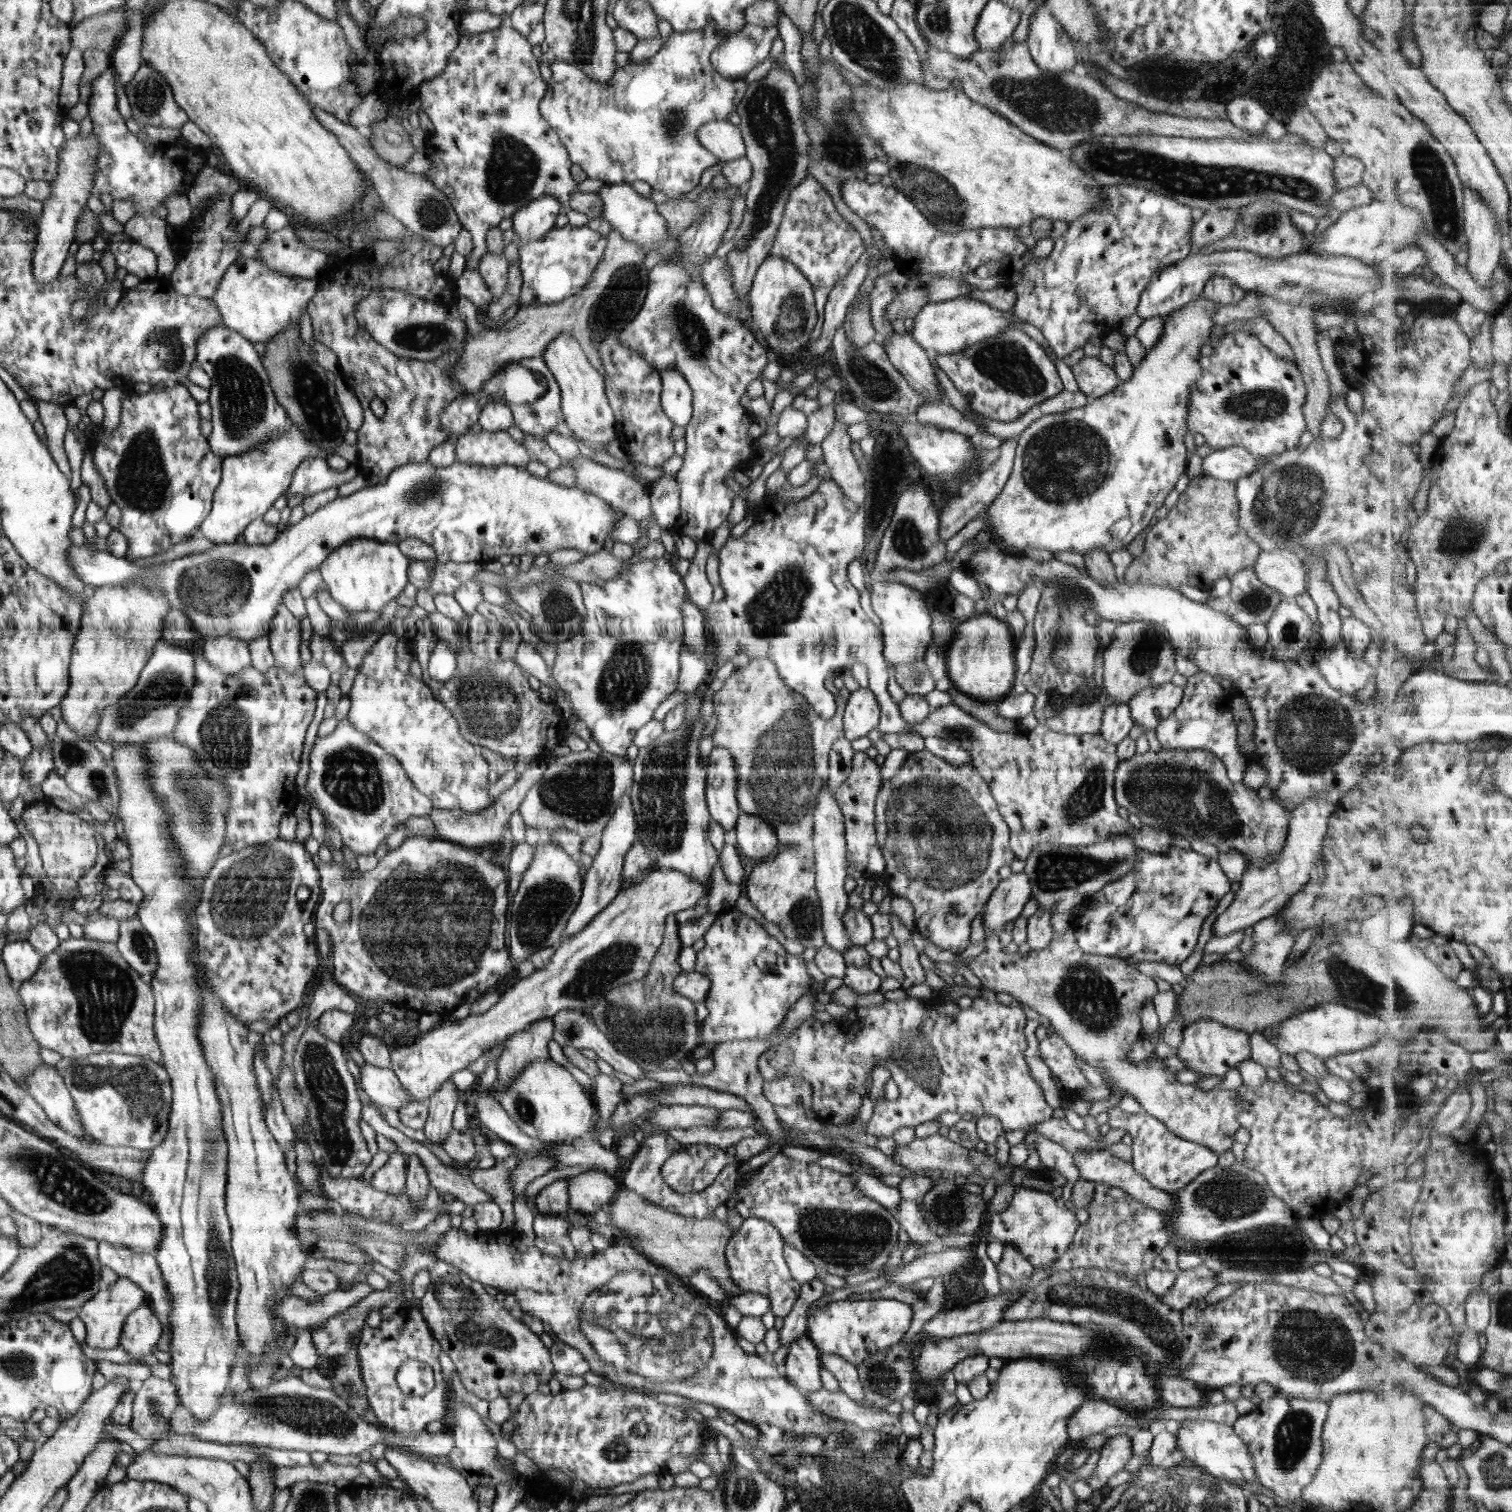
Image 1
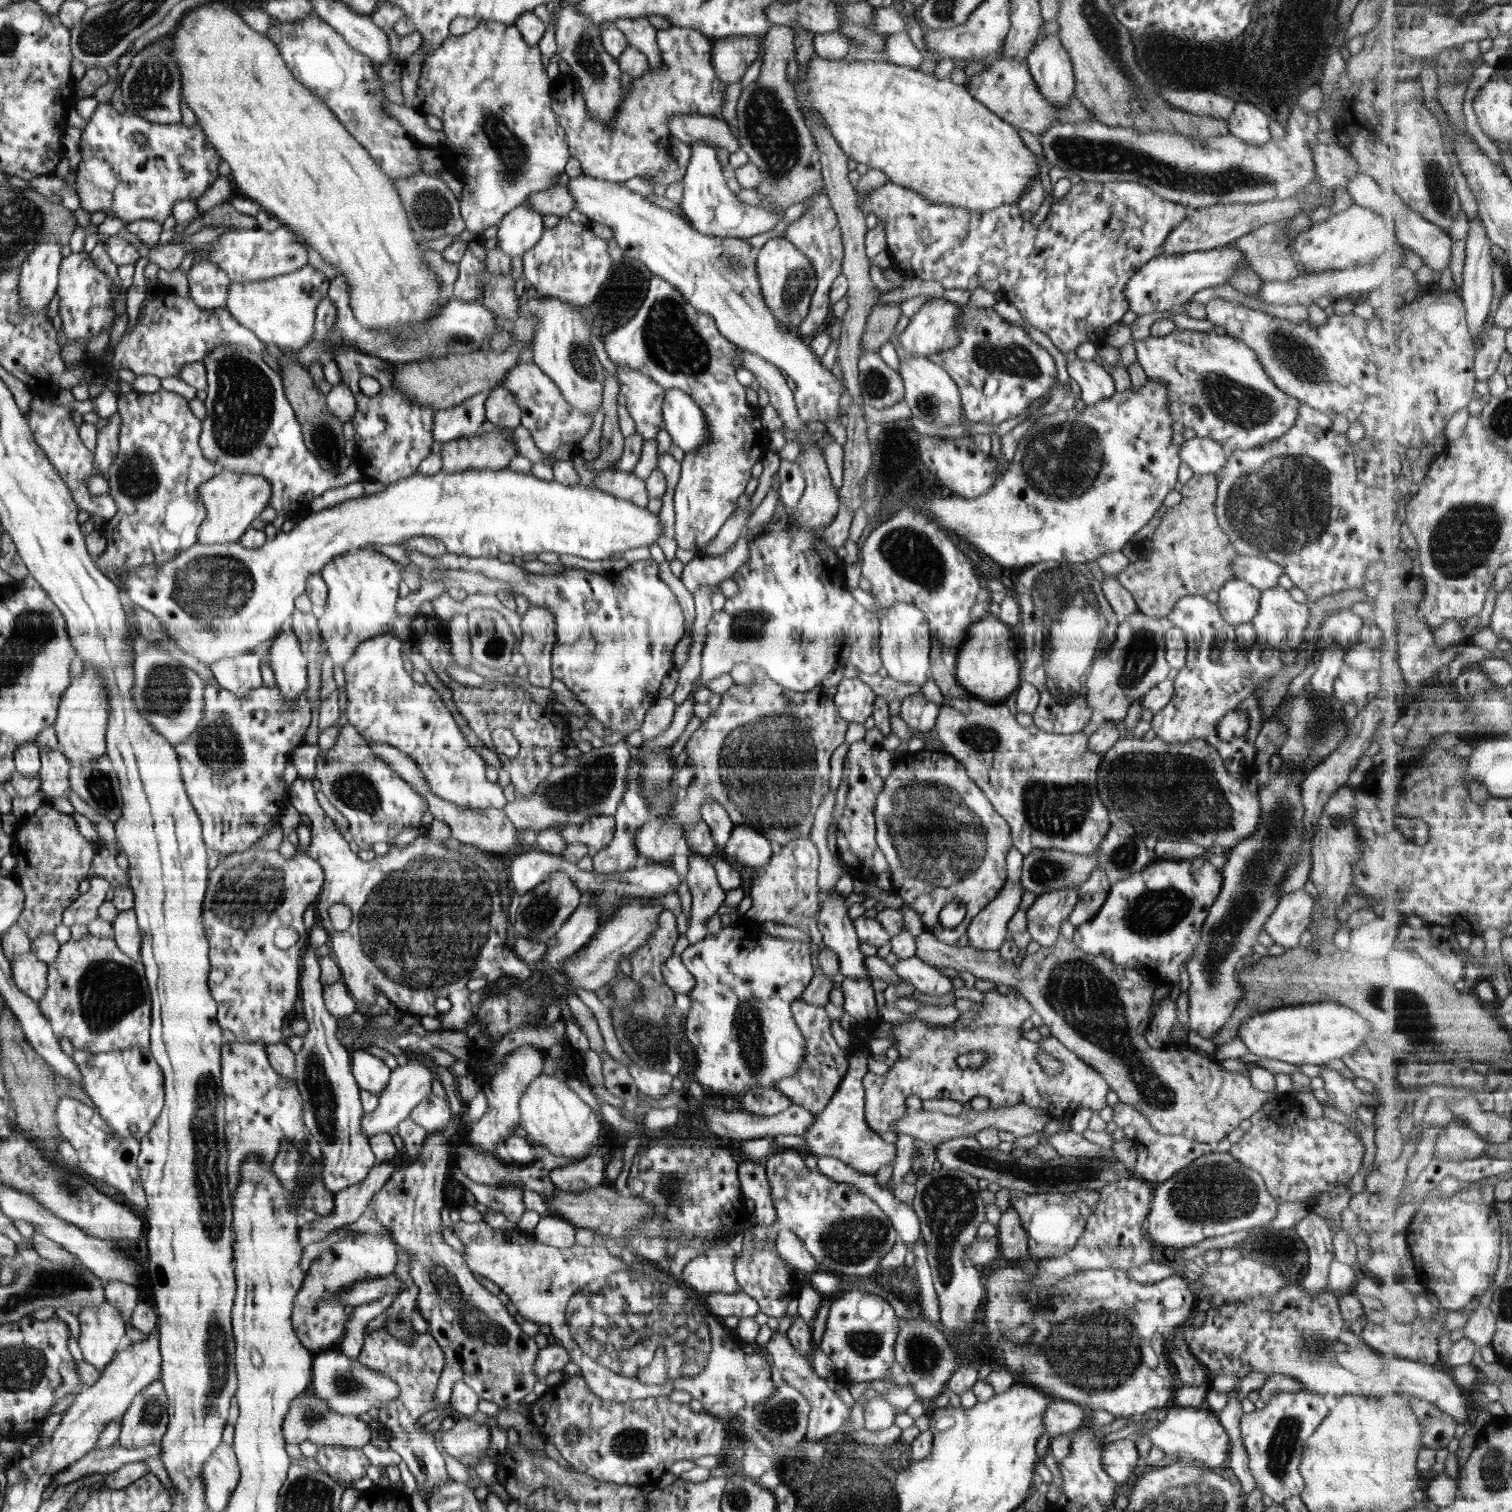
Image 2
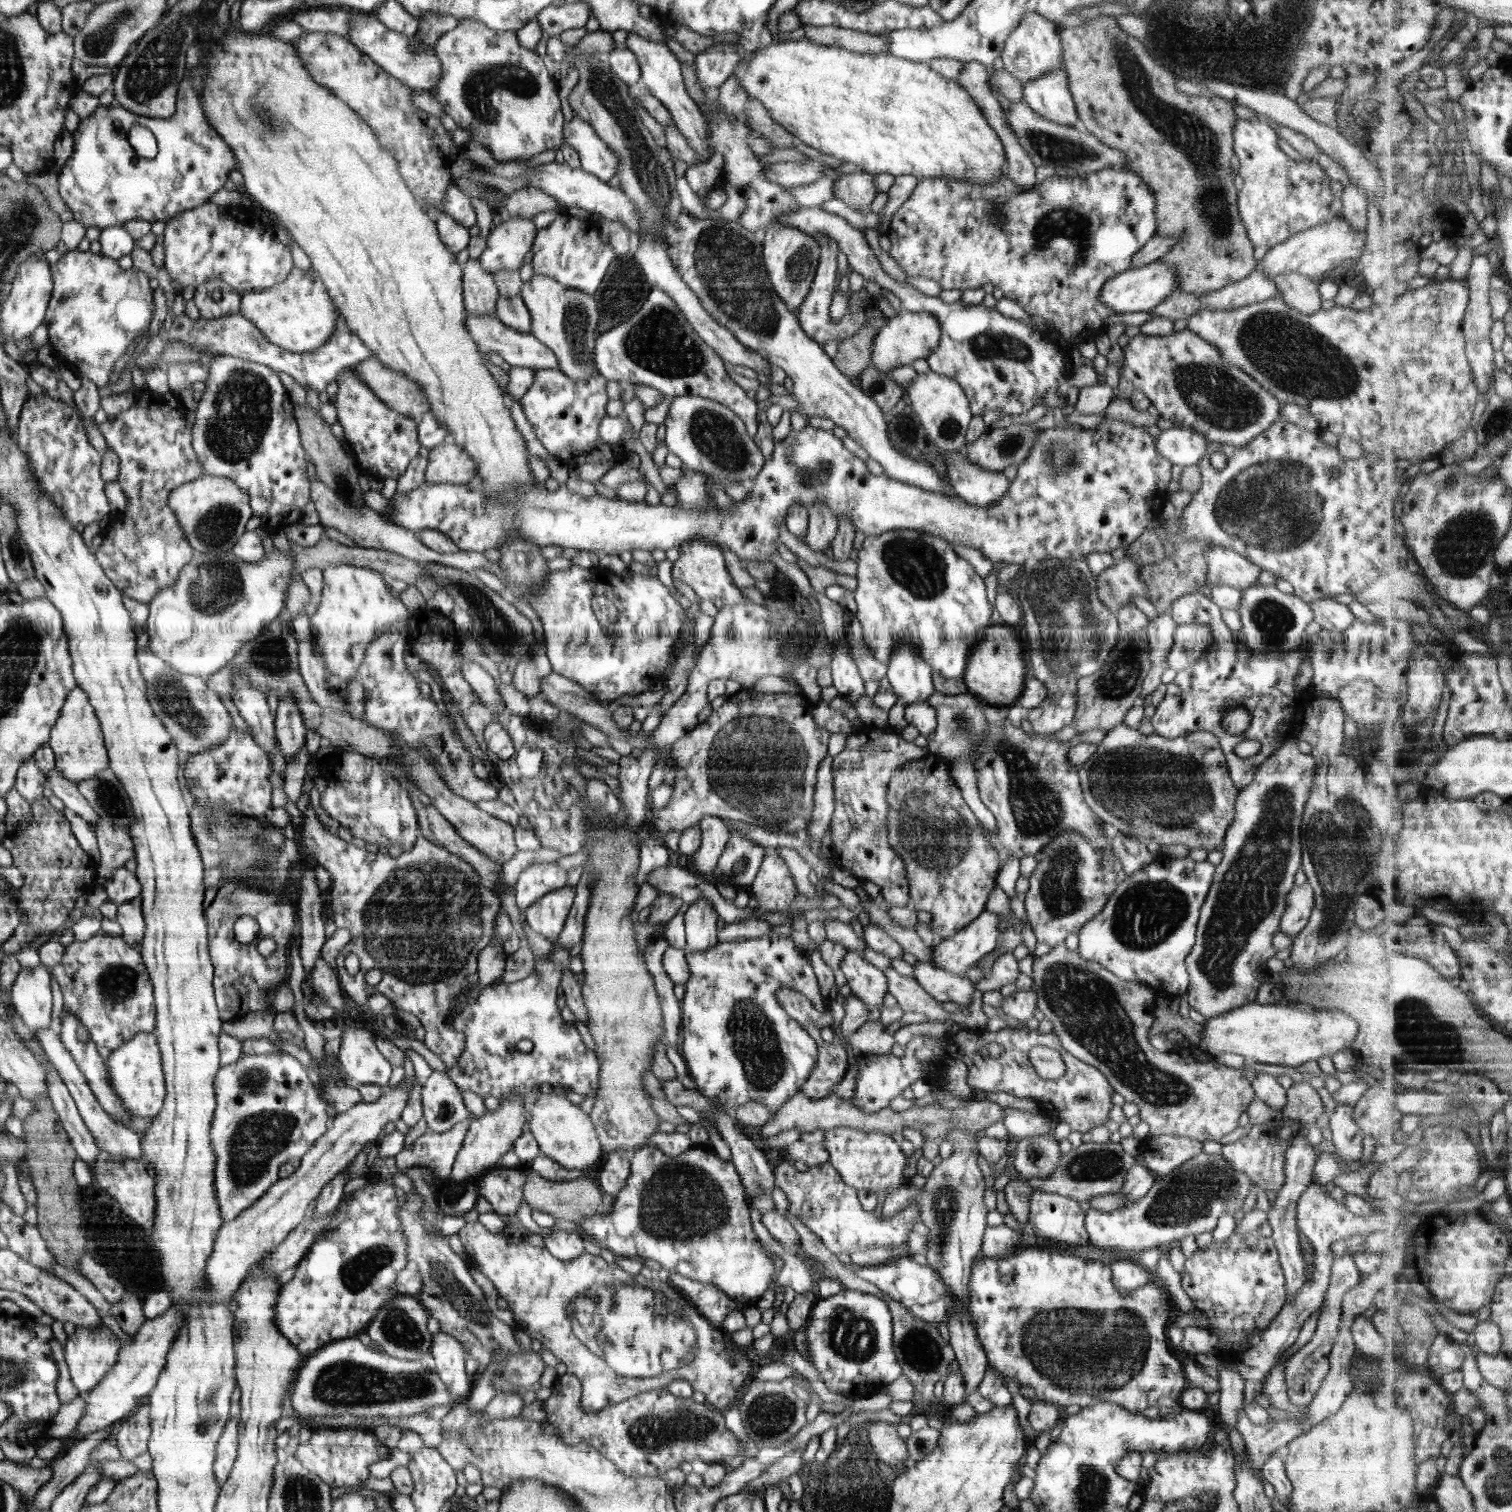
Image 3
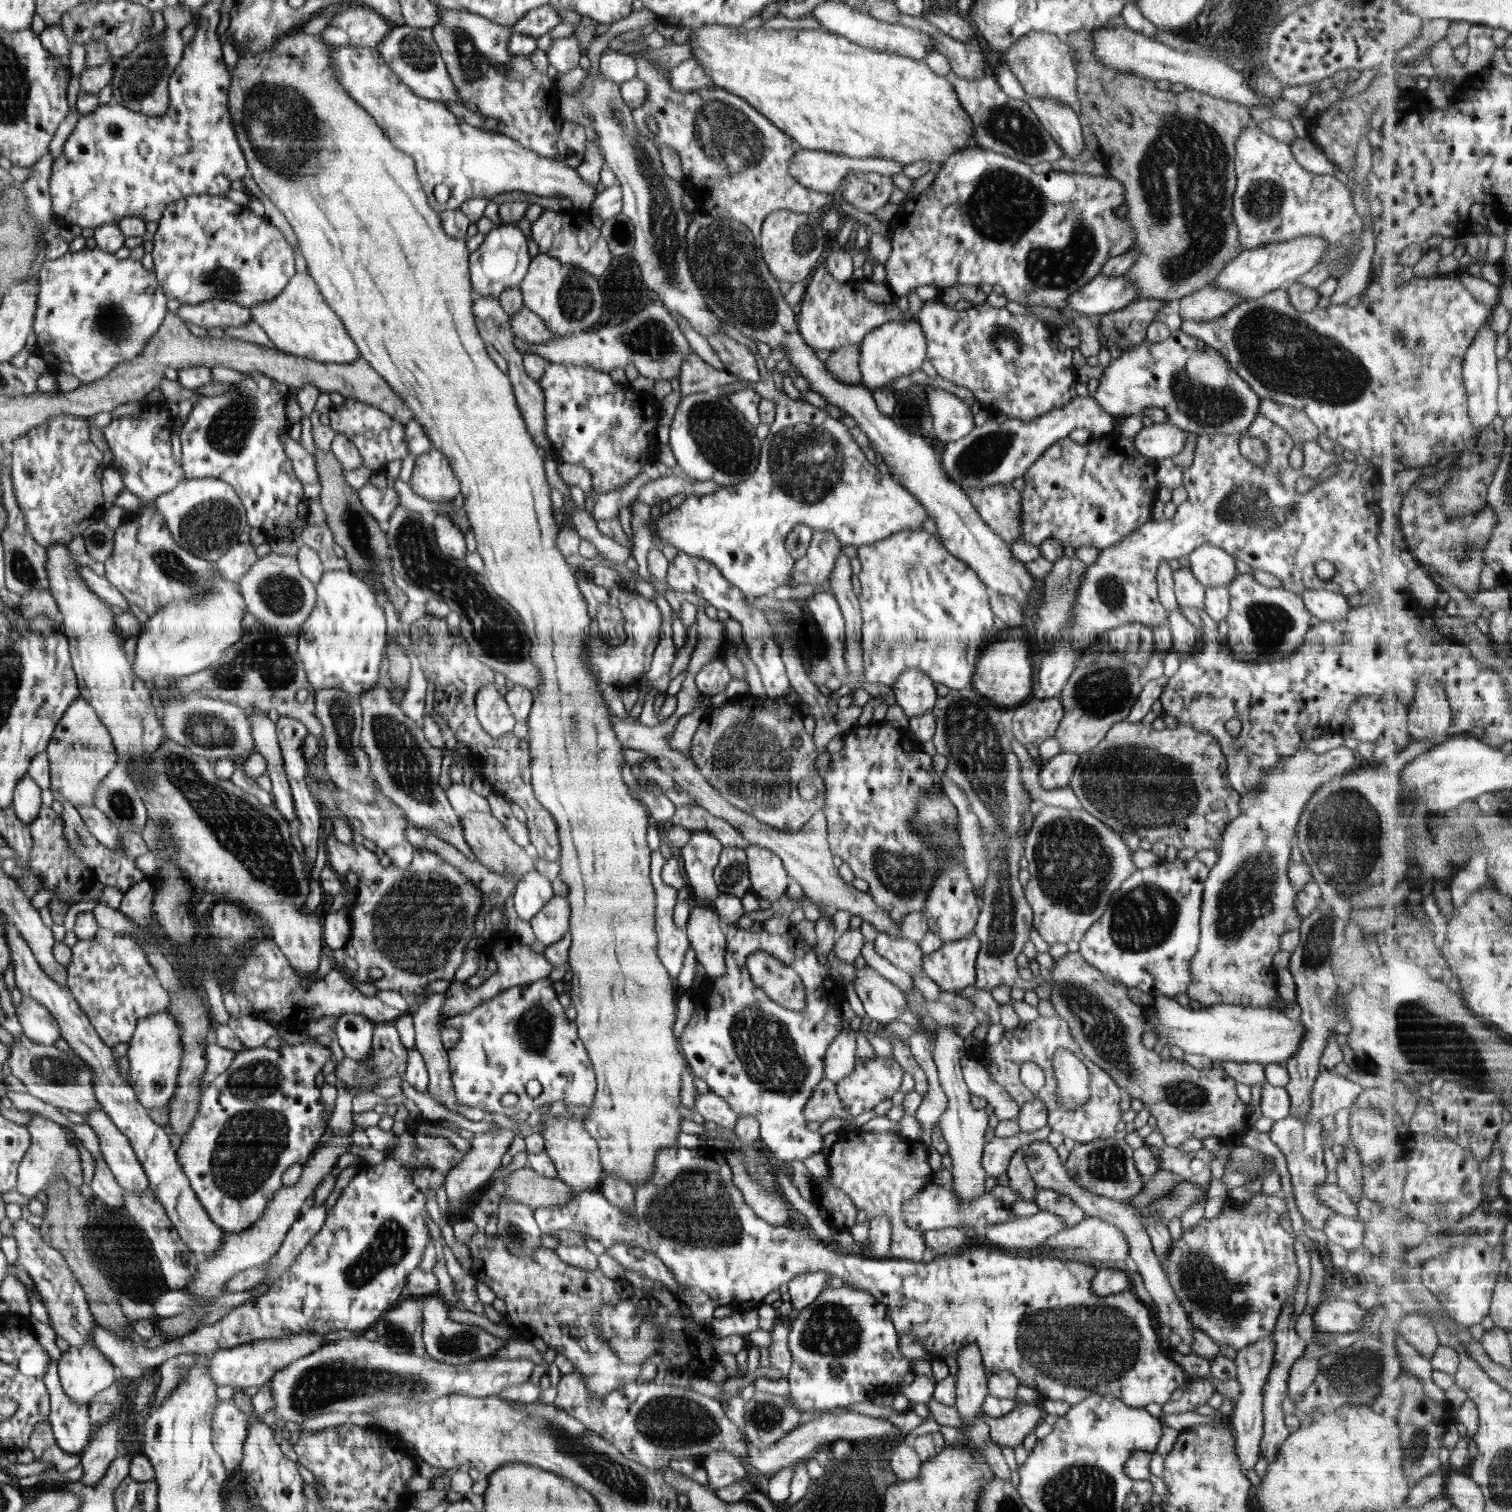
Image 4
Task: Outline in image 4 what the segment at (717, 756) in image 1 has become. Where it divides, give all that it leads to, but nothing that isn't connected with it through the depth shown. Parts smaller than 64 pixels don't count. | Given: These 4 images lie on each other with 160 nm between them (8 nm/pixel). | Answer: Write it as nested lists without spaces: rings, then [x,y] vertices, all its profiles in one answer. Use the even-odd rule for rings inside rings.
[[[698,831],[690,836],[690,842],[681,848],[688,884],[694,892],[693,905],[711,908],[719,891],[713,877],[722,852],[722,844],[715,832]]]

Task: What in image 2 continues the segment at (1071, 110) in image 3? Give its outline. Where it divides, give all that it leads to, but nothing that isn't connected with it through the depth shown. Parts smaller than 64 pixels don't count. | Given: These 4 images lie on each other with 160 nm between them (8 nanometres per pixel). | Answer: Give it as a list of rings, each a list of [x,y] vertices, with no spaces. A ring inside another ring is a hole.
[[[1041,35],[1027,56],[1027,66],[1043,98],[1065,108],[1073,96],[1076,78],[1059,35]]]

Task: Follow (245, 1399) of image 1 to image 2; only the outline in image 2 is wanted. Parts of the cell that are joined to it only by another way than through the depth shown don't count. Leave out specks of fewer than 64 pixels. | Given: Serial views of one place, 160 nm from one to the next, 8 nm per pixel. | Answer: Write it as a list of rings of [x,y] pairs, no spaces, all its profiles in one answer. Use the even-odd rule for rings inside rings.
[[[308,1389],[301,1392],[291,1402],[291,1408],[285,1422],[283,1422],[283,1435],[288,1444],[300,1444],[304,1440],[310,1440],[316,1445],[338,1445],[361,1449],[368,1444],[372,1430],[369,1424],[353,1415],[342,1415],[329,1409],[328,1403],[323,1398],[318,1398]],[[470,1418],[455,1419],[452,1428],[443,1431],[438,1443],[441,1450],[460,1458],[465,1454],[482,1455],[491,1441],[491,1430],[486,1424],[478,1424]]]

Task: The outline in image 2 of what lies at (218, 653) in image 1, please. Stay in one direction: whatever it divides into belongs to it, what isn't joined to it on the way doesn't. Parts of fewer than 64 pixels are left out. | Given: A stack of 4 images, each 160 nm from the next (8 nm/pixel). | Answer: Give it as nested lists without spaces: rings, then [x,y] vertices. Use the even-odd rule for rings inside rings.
[[[243,653],[230,658],[221,658],[210,666],[217,683],[236,696],[245,698],[249,692],[262,686],[260,660],[256,654]]]

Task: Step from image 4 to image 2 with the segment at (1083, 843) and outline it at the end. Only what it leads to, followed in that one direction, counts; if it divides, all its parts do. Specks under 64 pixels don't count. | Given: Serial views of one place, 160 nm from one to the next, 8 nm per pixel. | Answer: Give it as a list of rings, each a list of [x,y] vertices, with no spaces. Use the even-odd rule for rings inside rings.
[[[1060,888],[1037,896],[1027,914],[1027,931],[1031,940],[1042,947],[1054,945],[1060,935],[1060,924],[1068,920],[1078,903],[1075,888]]]

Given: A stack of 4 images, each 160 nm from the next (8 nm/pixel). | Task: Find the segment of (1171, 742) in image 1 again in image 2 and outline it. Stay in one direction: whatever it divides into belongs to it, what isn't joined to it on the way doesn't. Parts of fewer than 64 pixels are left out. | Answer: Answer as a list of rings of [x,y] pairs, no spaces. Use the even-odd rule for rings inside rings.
[[[1205,594],[1183,596],[1167,615],[1172,627],[1181,628],[1186,635],[1187,655],[1186,664],[1179,670],[1173,680],[1174,694],[1161,711],[1154,714],[1151,728],[1155,736],[1167,743],[1179,743],[1192,739],[1204,739],[1208,744],[1216,748],[1220,758],[1224,762],[1226,771],[1234,778],[1253,782],[1255,776],[1255,759],[1257,748],[1256,737],[1263,725],[1263,706],[1257,697],[1259,684],[1272,678],[1277,672],[1283,670],[1285,663],[1282,661],[1282,652],[1272,649],[1258,642],[1243,651],[1237,643],[1235,627],[1226,622],[1220,614],[1218,605],[1208,601]],[[1230,711],[1246,711],[1249,714],[1249,727],[1244,733],[1234,740],[1222,740],[1217,733],[1218,723],[1221,718]]]

